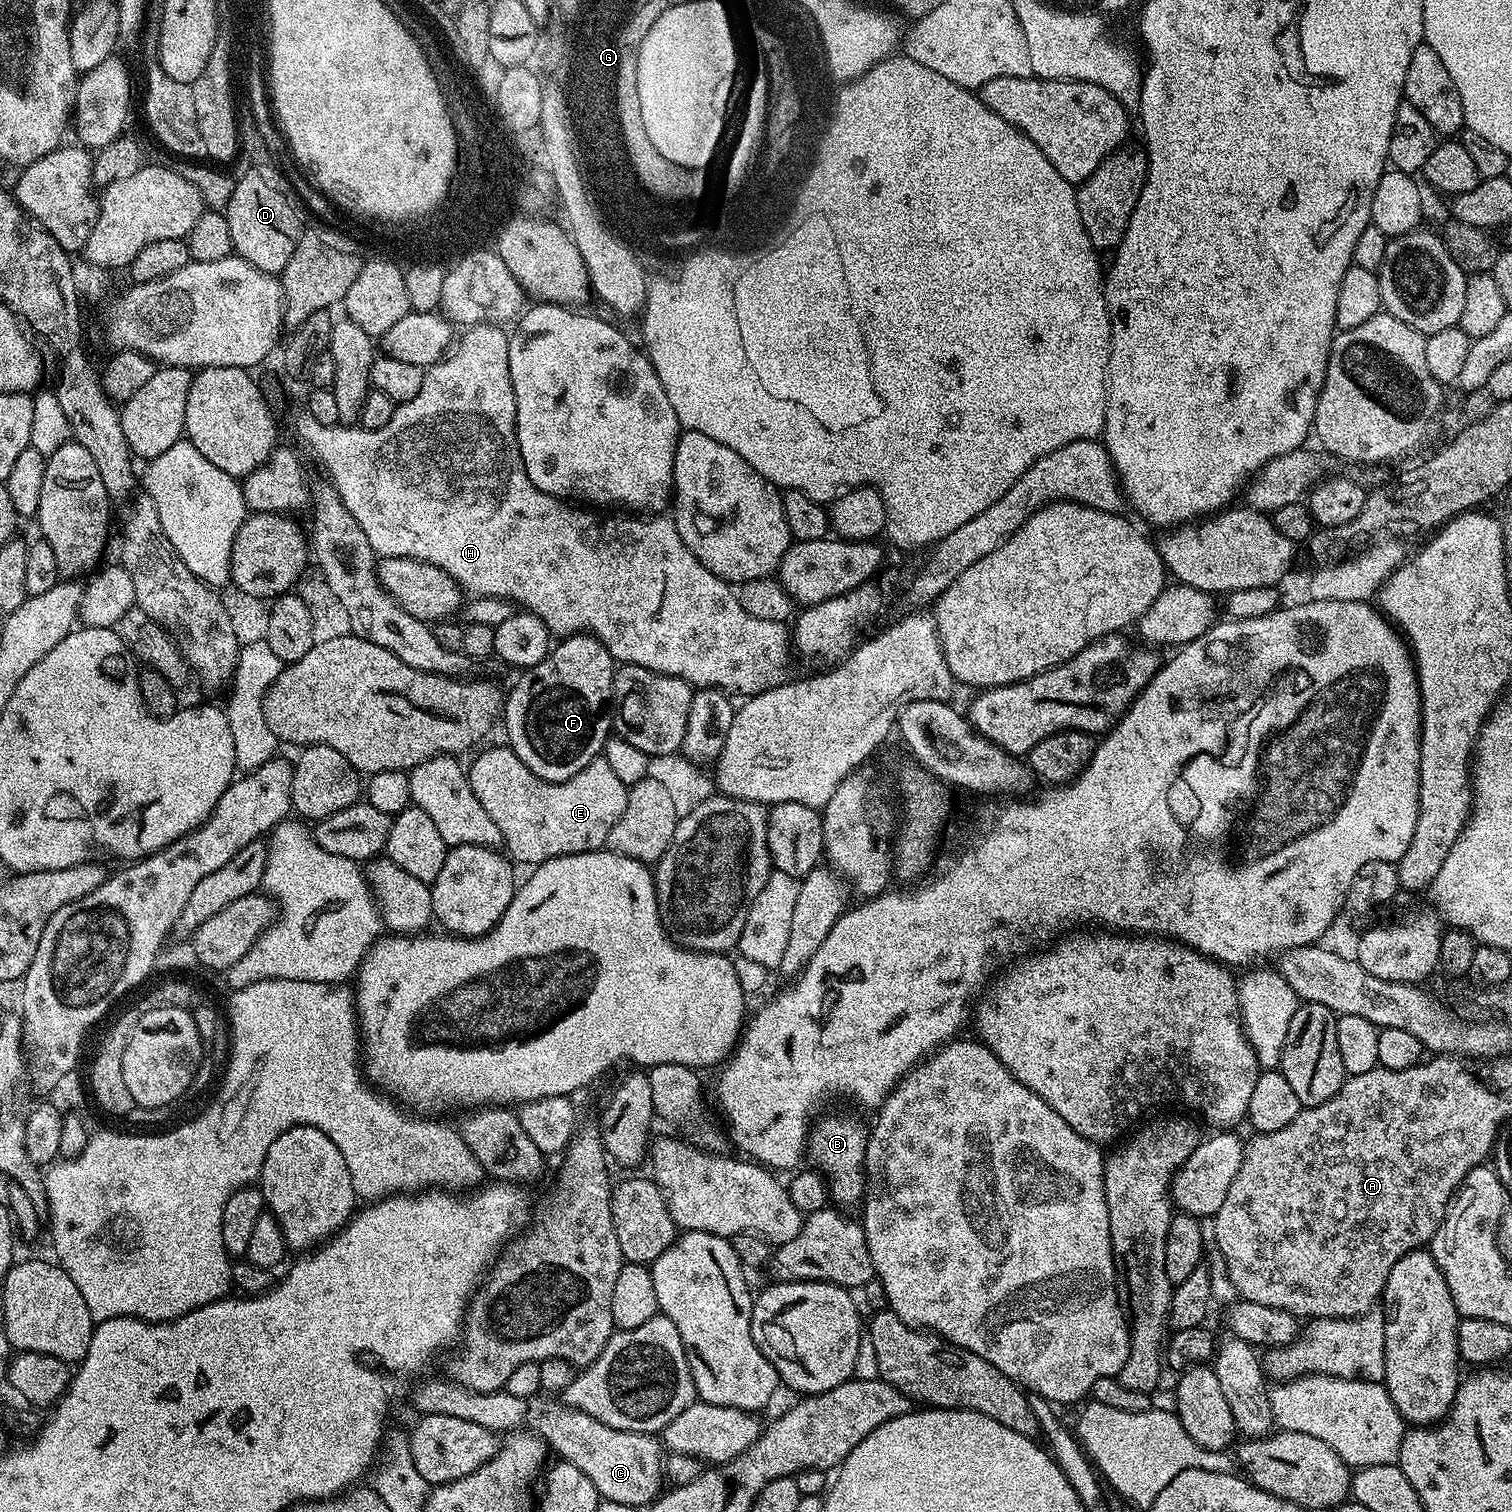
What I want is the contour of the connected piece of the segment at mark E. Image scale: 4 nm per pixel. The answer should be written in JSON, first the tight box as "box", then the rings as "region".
{"box":[466,746,629,866],"region":[[[501,746],[486,749],[472,765],[467,765],[466,771],[470,790],[474,790],[474,798],[482,802],[482,810],[486,810],[494,826],[498,826],[504,839],[503,847],[517,865],[535,866],[550,858],[601,851],[608,843],[610,830],[614,830],[614,822],[618,822],[618,818],[622,818],[622,810],[626,810],[629,785],[617,778],[614,769],[603,758],[594,759],[582,766],[574,778],[550,782],[535,776],[511,748]]]}

